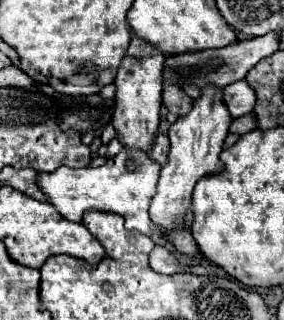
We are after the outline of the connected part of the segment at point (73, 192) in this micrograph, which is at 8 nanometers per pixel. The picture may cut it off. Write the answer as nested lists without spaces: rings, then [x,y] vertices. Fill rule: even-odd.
[[[122,149],[116,157],[112,157],[108,163],[100,167],[60,167],[54,173],[42,173],[42,191],[50,195],[50,203],[70,221],[82,223],[82,217],[86,211],[112,211],[128,219],[130,231],[140,231],[148,237],[154,235],[158,229],[156,223],[148,215],[150,199],[156,191],[156,177],[160,171],[160,163],[156,163],[148,153],[142,149]],[[128,163],[134,165],[134,169],[128,167]]]

